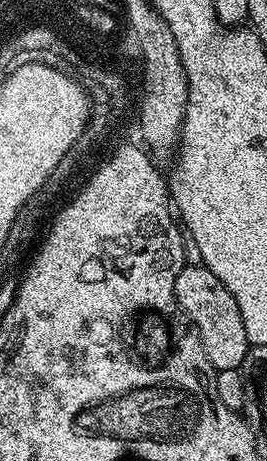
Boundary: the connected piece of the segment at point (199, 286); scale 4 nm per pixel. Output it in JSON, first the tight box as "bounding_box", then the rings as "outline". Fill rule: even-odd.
{"bounding_box":[175,265,250,372],"outline":[[[187,265],[175,277],[175,297],[185,313],[186,320],[191,324],[196,338],[203,345],[203,353],[207,361],[211,361],[214,372],[223,369],[240,369],[243,365],[243,357],[247,357],[250,349],[250,341],[247,337],[247,329],[243,325],[243,313],[239,313],[239,305],[235,305],[235,297],[203,265]],[[197,330],[197,331],[196,331]]]}

